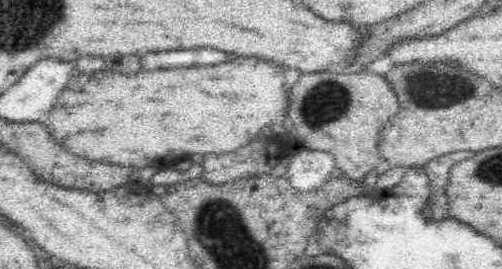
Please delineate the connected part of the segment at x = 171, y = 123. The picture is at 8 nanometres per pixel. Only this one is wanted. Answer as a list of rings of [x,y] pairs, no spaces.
[[[238,57],[234,63],[220,63],[208,67],[176,67],[164,71],[138,71],[134,75],[124,75],[112,69],[102,69],[92,75],[74,75],[64,91],[57,93],[54,107],[49,111],[50,119],[46,127],[63,148],[84,159],[132,165],[145,168],[160,159],[168,157],[170,151],[186,157],[201,158],[194,153],[228,153],[251,141],[267,135],[262,131],[274,115],[286,113],[286,97],[282,91],[284,75],[274,67],[254,57]]]

